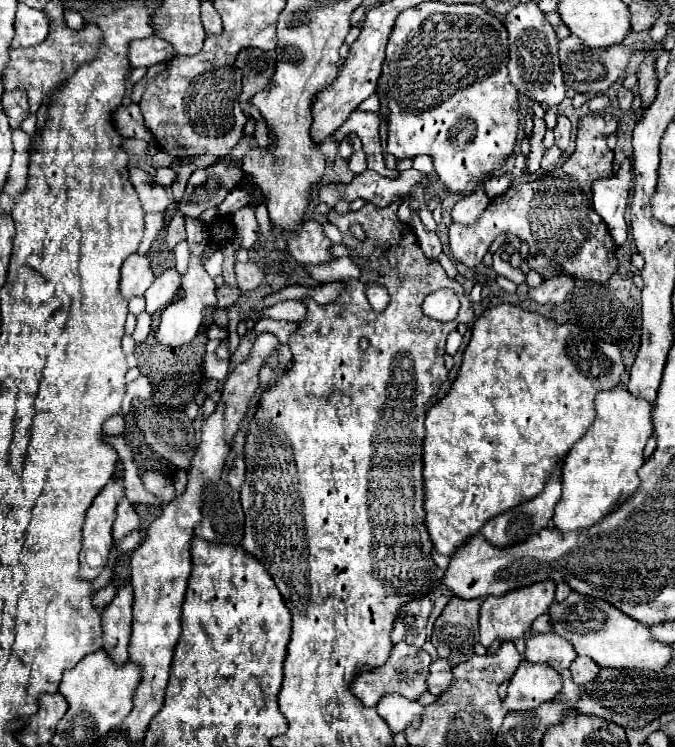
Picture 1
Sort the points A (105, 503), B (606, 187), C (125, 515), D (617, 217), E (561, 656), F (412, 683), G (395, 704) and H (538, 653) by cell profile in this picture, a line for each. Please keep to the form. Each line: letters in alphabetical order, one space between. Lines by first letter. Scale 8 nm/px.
A
B D
C
E H
F
G

